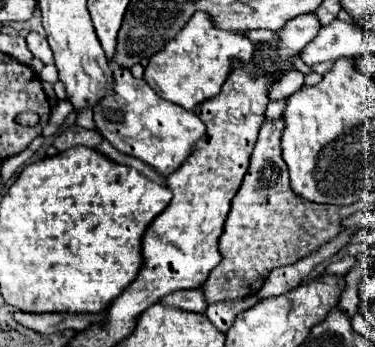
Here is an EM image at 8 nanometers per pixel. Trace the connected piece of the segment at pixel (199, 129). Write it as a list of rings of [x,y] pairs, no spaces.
[[[114,68],[114,94],[100,100],[94,108],[94,122],[100,134],[120,152],[130,154],[152,166],[166,180],[190,156],[192,144],[206,132],[204,122],[192,112],[184,110],[150,90],[144,80],[138,80],[130,70]]]

